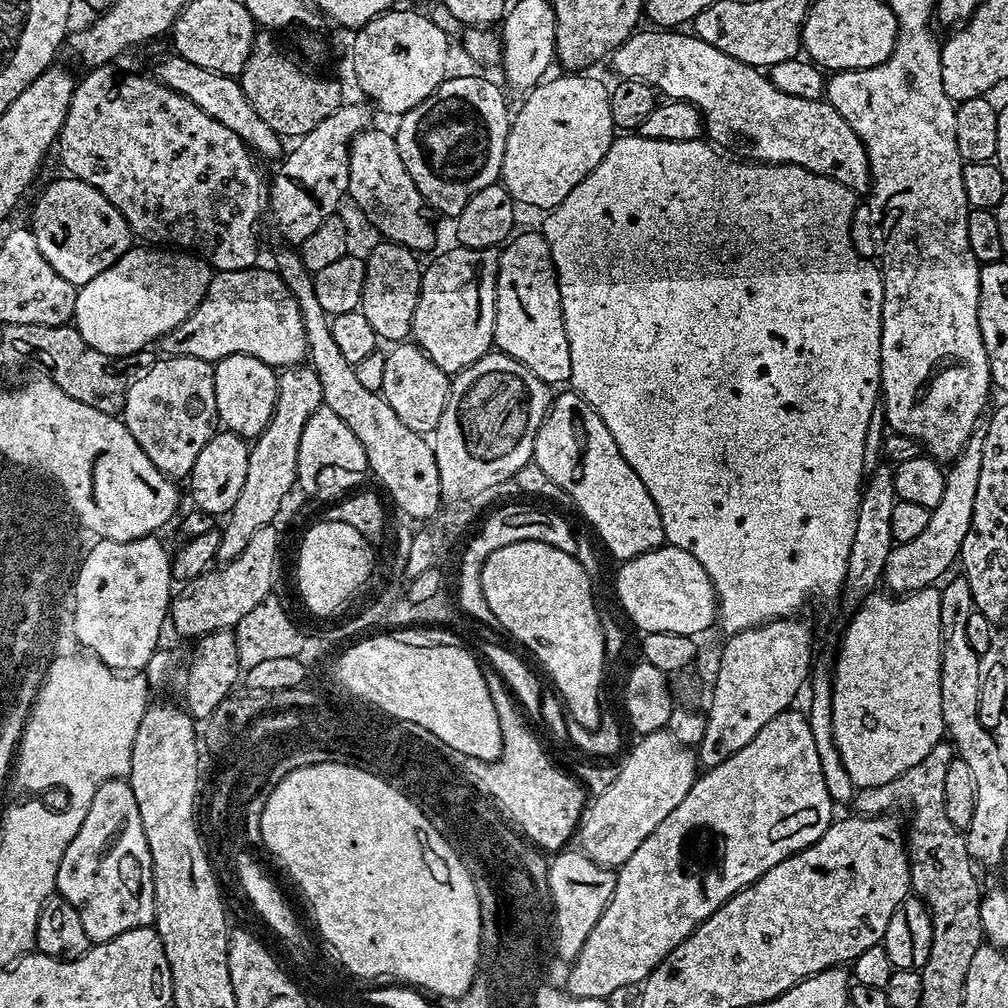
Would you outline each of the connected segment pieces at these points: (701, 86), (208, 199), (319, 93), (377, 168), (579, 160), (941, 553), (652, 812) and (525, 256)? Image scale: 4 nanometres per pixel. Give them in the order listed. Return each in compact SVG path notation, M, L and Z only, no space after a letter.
M637 30L622 46L612 52L610 63L620 78L641 80L655 88L661 97L670 100L685 100L694 105L704 120L704 131L707 139L717 149L731 154L745 162L762 164L797 164L814 174L822 174L826 178L834 178L842 182L851 192L864 194L872 183L868 155L854 130L834 110L827 99L811 100L810 98L794 98L794 94L782 94L761 69L750 66L746 62L738 62L738 58L730 58L730 54L722 54L718 46L710 46L710 42L702 42L695 34L684 30Z
M116 66L94 68L85 71L83 75L84 80L82 76L82 79L77 83L70 102L70 110L66 114L64 125L58 137L60 164L68 171L65 173L69 177L94 186L94 190L101 192L118 210L118 214L122 214L122 218L126 218L133 237L140 239L141 236L144 239L141 241L152 246L171 246L176 250L191 250L207 260L216 272L229 272L230 270L253 267L257 263L256 223L260 220L262 188L260 192L260 176L256 173L255 164L257 161L244 141L238 138L238 134L234 134L234 130L226 130L226 126L222 126L222 122L214 122L210 118L210 114L202 114L202 110L198 110L198 106L194 106L194 102L190 102L190 98L170 90L151 75L148 75L149 77L135 76L132 72L119 72Z
M259 29L251 44L250 57L238 79L254 112L277 136L293 140L309 133L323 119L344 103L338 81L312 74L302 74L301 68L278 46L269 29Z
M369 126L359 132L348 145L348 191L347 195L364 211L364 216L381 232L385 241L411 248L424 254L436 244L436 232L428 221L424 196L414 186L414 178L398 154L395 135L383 132L377 126Z
M560 74L553 75L536 85L531 92L523 97L524 105L515 109L508 125L506 150L502 158L500 180L504 189L512 195L517 205L529 204L532 208L551 210L557 208L570 190L586 178L606 158L606 150L610 150L618 129L614 118L610 118L609 85L588 76L592 74Z
M979 424L972 431L966 446L959 453L955 460L949 465L944 478L944 489L942 490L942 502L931 509L928 513L926 530L910 538L910 542L896 544L892 553L886 558L882 584L889 593L907 594L917 592L923 588L931 588L937 582L943 581L949 575L948 567L957 563L960 551L962 550L962 538L966 538L966 530L970 530L970 518L974 514L974 494L978 494L979 471L982 468L982 449L985 446L987 425Z
M667 730L649 732L637 740L640 741L633 746L632 753L619 765L620 773L614 784L585 807L578 825L579 851L604 868L613 870L619 869L626 862L626 858L630 858L630 854L634 854L638 846L642 846L642 842L656 829L658 822L662 822L662 818L666 818L666 814L670 814L670 810L674 810L674 806L678 806L678 802L686 798L698 775L697 753L691 747L676 741Z
M517 231L499 249L500 265L496 275L496 325L492 339L499 351L506 353L518 362L522 362L522 366L526 366L534 374L538 374L538 378L542 378L542 382L546 382L550 386L567 385L572 378L570 342L566 338L560 287L558 286L552 251L543 231L519 232Z

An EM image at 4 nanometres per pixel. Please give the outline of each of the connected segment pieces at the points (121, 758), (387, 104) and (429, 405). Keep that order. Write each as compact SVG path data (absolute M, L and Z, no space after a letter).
M91 654L80 655L84 656L57 655L49 666L49 670L45 674L44 684L41 686L40 692L36 696L36 702L28 716L28 723L24 727L23 736L20 737L18 755L14 760L14 775L10 780L10 794L28 794L28 800L45 800L49 795L48 788L52 788L52 792L56 794L59 794L63 788L68 788L68 793L62 798L70 798L69 804L74 804L74 808L66 806L68 814L66 814L66 816L62 816L62 814L56 816L56 832L62 830L62 832L66 832L66 834L78 834L78 830L82 826L82 818L86 818L86 810L90 810L90 802L94 802L94 794L102 782L127 777L128 771L132 769L134 734L138 734L138 722L142 722L144 710L150 703L150 697L148 697L148 692L150 693L150 685L148 683L147 675L121 674L119 671L105 666L97 656Z
M389 10L370 22L363 24L355 33L352 40L352 72L356 75L356 84L369 96L367 99L373 105L377 104L384 112L389 112L393 118L399 118L408 112L418 102L435 90L449 75L448 69L448 40L449 33L444 32L431 15L420 12L396 12Z
M400 342L389 348L392 349L387 349L384 357L380 395L390 402L394 414L398 414L398 418L402 418L410 430L421 434L435 433L442 418L442 410L446 410L449 373L430 362L428 355L415 342Z

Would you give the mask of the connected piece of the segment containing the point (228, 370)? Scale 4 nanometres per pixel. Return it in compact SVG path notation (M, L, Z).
M234 354L214 364L214 398L216 414L227 431L245 438L255 438L270 422L276 405L277 369L253 356Z

